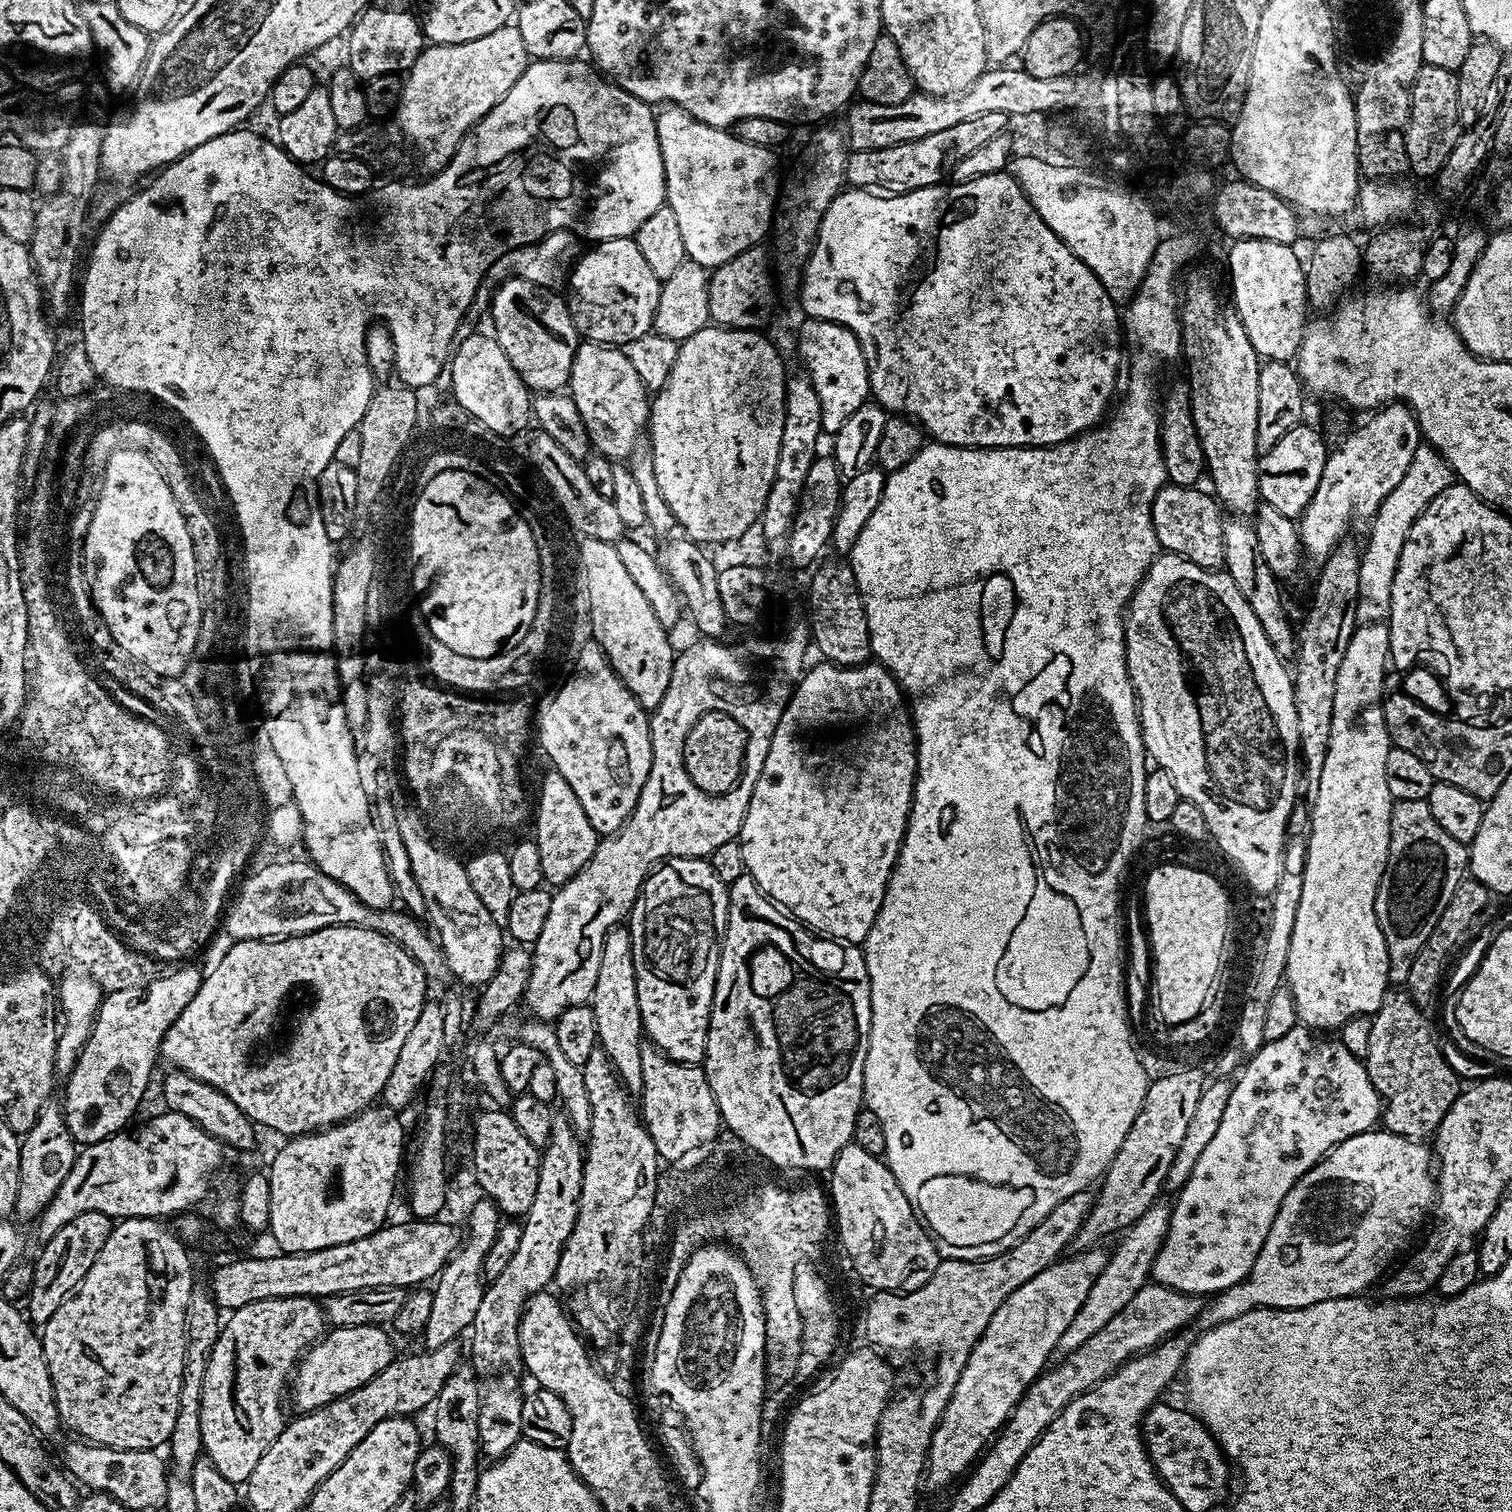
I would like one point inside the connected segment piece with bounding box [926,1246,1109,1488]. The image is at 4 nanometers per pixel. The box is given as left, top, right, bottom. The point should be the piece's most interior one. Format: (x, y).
(1010, 1355)

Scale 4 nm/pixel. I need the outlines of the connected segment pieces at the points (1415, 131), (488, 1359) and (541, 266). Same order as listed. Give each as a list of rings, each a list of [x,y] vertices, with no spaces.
[[[1425,64],[1414,82],[1412,113],[1406,134],[1408,167],[1420,176],[1435,177],[1443,168],[1447,156],[1454,149],[1462,131],[1458,118],[1458,82],[1456,73],[1442,70],[1442,66]]]
[[[556,1118],[552,1122],[552,1133],[550,1134],[550,1142],[542,1150],[540,1158],[540,1169],[538,1170],[538,1191],[534,1194],[534,1202],[530,1202],[530,1210],[522,1218],[522,1242],[518,1244],[518,1250],[514,1252],[514,1258],[510,1258],[510,1263],[502,1270],[502,1274],[498,1274],[498,1278],[494,1278],[485,1287],[482,1294],[482,1302],[478,1302],[478,1314],[474,1318],[472,1327],[470,1329],[470,1337],[472,1336],[472,1358],[470,1358],[470,1364],[481,1377],[492,1376],[495,1372],[504,1372],[507,1368],[512,1368],[515,1364],[521,1363],[520,1359],[520,1320],[524,1317],[524,1309],[528,1304],[528,1300],[531,1299],[536,1292],[543,1292],[551,1285],[556,1279],[556,1271],[558,1270],[558,1262],[562,1258],[562,1250],[566,1246],[566,1242],[570,1238],[570,1234],[574,1230],[576,1225],[576,1219],[578,1218],[578,1206],[580,1205],[580,1195],[582,1194],[582,1178],[584,1177],[584,1159],[585,1149],[582,1147],[582,1140],[575,1130],[572,1129],[567,1119]]]
[[[567,230],[551,232],[549,236],[542,237],[532,244],[527,244],[521,248],[510,250],[506,254],[502,254],[502,258],[498,258],[498,262],[494,262],[494,266],[490,266],[490,270],[486,270],[486,274],[482,278],[482,282],[476,291],[476,297],[472,303],[471,311],[487,313],[492,307],[492,299],[501,284],[507,280],[525,280],[526,282],[534,282],[543,288],[559,289],[560,283],[569,279],[570,273],[581,255],[582,247],[581,237],[576,233]]]

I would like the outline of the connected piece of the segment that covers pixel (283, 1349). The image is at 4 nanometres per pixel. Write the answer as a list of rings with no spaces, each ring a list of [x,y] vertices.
[[[310,1296],[250,1302],[229,1316],[208,1359],[202,1386],[203,1455],[223,1478],[244,1486],[258,1458],[284,1429],[286,1385],[301,1357],[325,1335],[326,1321],[323,1307]]]

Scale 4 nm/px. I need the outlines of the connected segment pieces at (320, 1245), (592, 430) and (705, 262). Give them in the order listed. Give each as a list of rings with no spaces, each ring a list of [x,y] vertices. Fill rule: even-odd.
[[[369,1110],[361,1112],[359,1116],[354,1116],[350,1120],[345,1120],[343,1124],[333,1124],[332,1127],[324,1129],[323,1132],[314,1132],[297,1136],[284,1142],[284,1145],[276,1152],[276,1157],[272,1160],[272,1172],[267,1173],[270,1182],[270,1236],[276,1239],[276,1244],[281,1253],[289,1254],[293,1252],[313,1252],[322,1250],[326,1246],[338,1246],[342,1242],[354,1242],[358,1238],[366,1238],[374,1234],[380,1228],[385,1227],[389,1219],[388,1207],[392,1204],[392,1191],[396,1188],[396,1175],[401,1175],[400,1159],[406,1156],[406,1136],[404,1140],[404,1128],[395,1120],[395,1115],[387,1111]]]
[[[581,343],[572,363],[570,395],[585,423],[591,447],[613,462],[627,461],[641,443],[640,435],[645,435],[650,419],[650,393],[630,366],[627,354],[616,346]]]
[[[675,106],[665,107],[657,115],[656,133],[660,139],[664,163],[666,204],[678,218],[688,259],[698,262],[703,268],[715,270],[747,248],[757,247],[767,232],[769,235],[778,208],[777,153],[770,148],[750,146],[750,142],[742,142],[731,131],[706,126],[706,122],[698,122],[686,114],[686,110]]]

